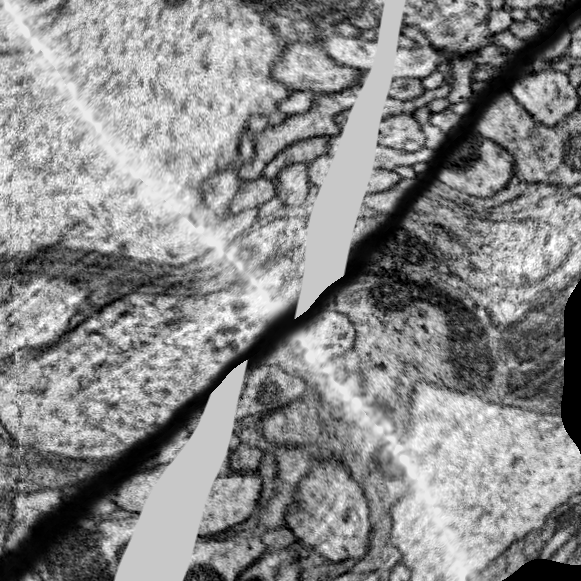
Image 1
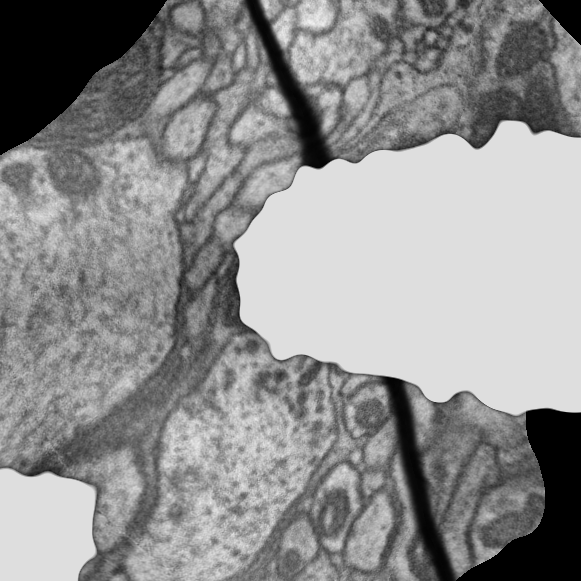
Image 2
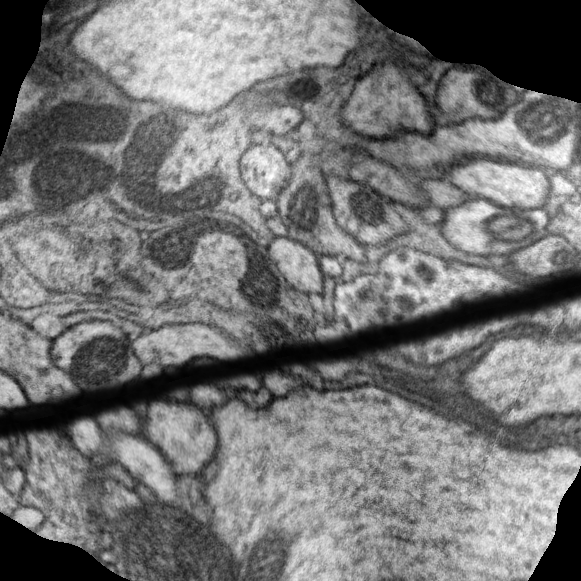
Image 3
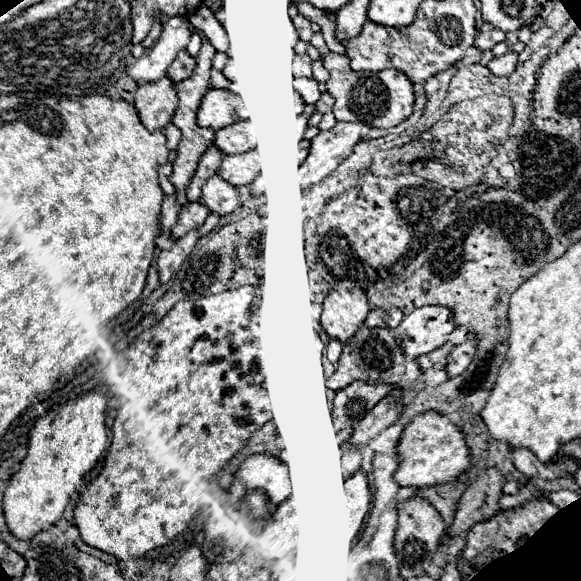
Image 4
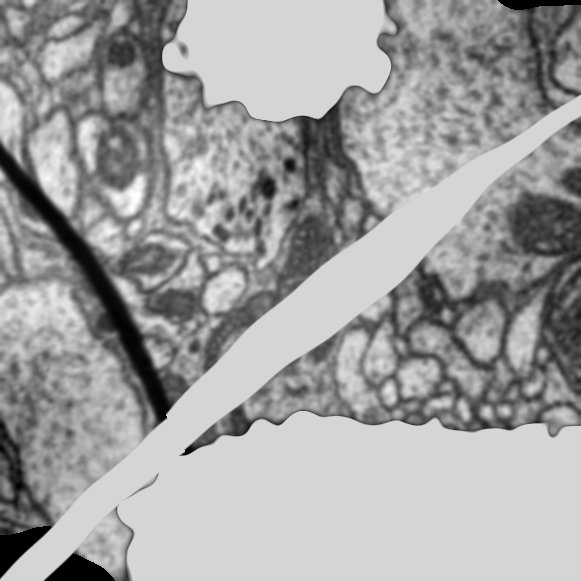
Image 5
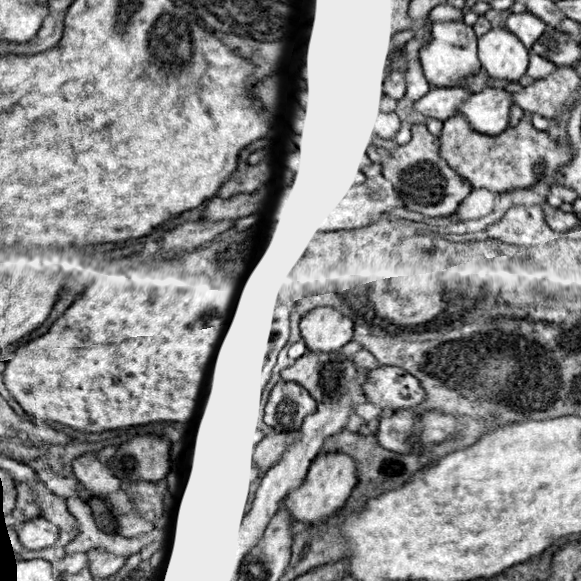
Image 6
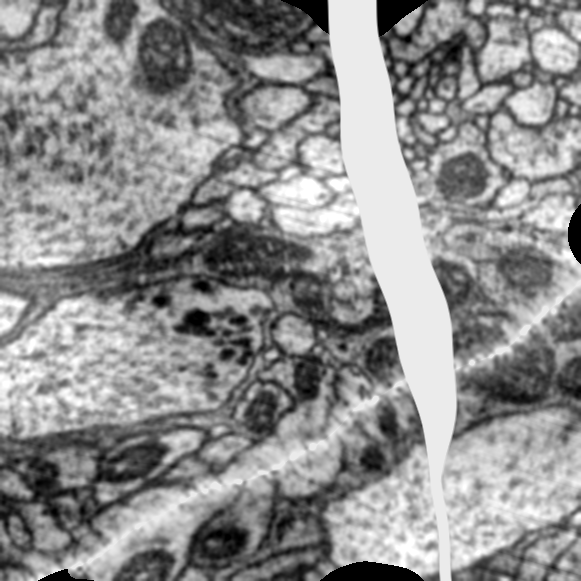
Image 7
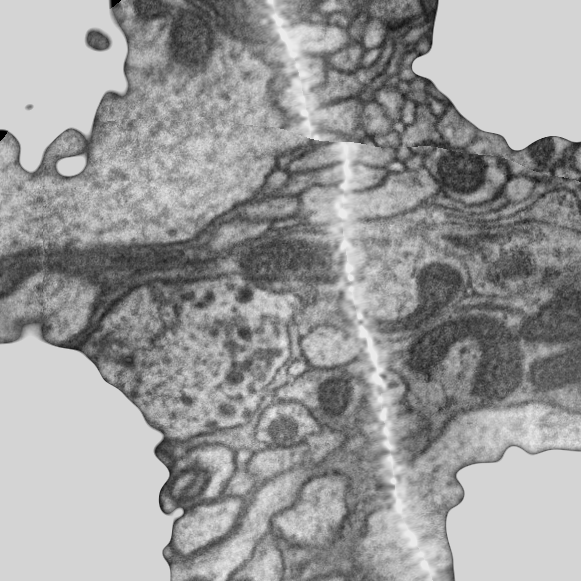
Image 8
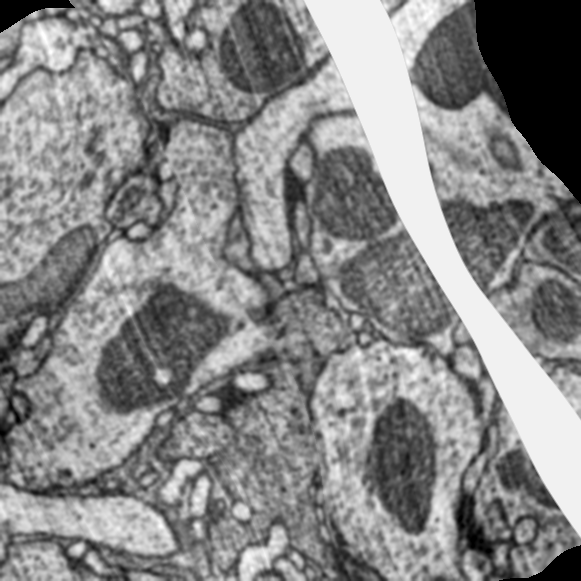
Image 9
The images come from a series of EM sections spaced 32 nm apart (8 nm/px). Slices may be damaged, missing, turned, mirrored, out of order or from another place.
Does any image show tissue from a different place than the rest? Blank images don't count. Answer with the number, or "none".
9

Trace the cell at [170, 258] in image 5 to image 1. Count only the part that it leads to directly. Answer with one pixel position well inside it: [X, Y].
[265, 388]

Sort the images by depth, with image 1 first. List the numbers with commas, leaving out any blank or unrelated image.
1, 4, 3, 8, 2, 6, 7, 5

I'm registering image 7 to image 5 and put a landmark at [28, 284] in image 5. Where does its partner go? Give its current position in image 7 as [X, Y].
[324, 539]

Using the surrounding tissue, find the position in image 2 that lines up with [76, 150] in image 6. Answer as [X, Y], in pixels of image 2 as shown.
[77, 321]

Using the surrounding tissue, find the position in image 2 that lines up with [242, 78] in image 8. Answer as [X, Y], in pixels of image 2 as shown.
[130, 162]

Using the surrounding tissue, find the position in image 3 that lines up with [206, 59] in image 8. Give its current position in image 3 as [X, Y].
[264, 531]

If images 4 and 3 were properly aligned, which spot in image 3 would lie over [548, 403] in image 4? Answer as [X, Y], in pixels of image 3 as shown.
[297, 8]

